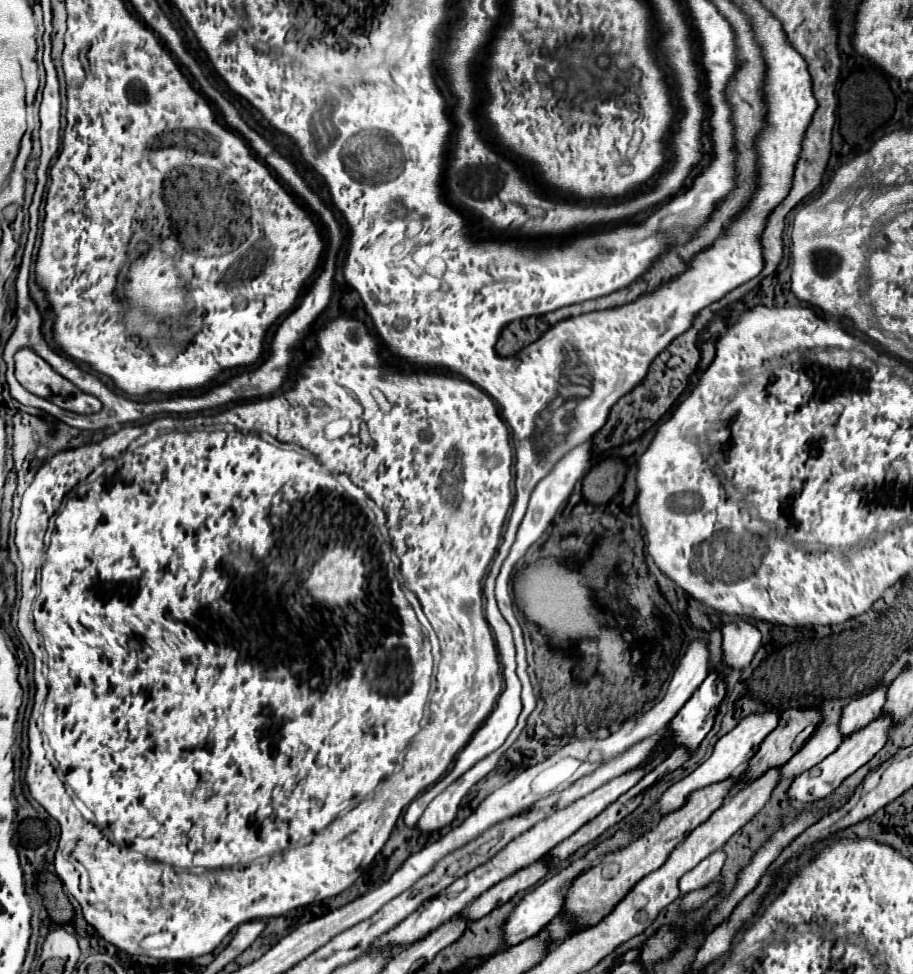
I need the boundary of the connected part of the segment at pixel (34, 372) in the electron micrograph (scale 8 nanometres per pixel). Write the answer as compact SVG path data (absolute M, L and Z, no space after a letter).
M34 349L16 353L16 379L34 395L76 413L96 413L102 409L98 397L76 389L68 379L60 377Z

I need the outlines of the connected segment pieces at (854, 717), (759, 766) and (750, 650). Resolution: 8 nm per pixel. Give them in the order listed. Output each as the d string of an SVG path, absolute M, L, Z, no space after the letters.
M888 685L876 687L872 693L862 695L860 699L852 701L844 711L840 719L840 731L842 735L850 735L862 727L866 727L870 721L880 717L882 707L884 707L884 697L886 697Z
M786 709L778 727L762 741L758 753L748 761L744 779L760 777L770 767L784 765L796 755L820 725L820 709Z
M736 619L722 627L722 649L724 649L724 663L736 669L744 669L750 665L754 653L760 647L760 631L756 625Z

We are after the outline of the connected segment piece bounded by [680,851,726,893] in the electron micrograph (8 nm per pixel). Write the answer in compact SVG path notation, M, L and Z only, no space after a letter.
M714 851L712 855L708 855L704 861L700 861L700 865L696 865L694 869L690 869L688 873L682 875L680 891L690 893L694 889L702 889L708 883L712 883L720 875L724 859L726 859L726 855L722 851Z

